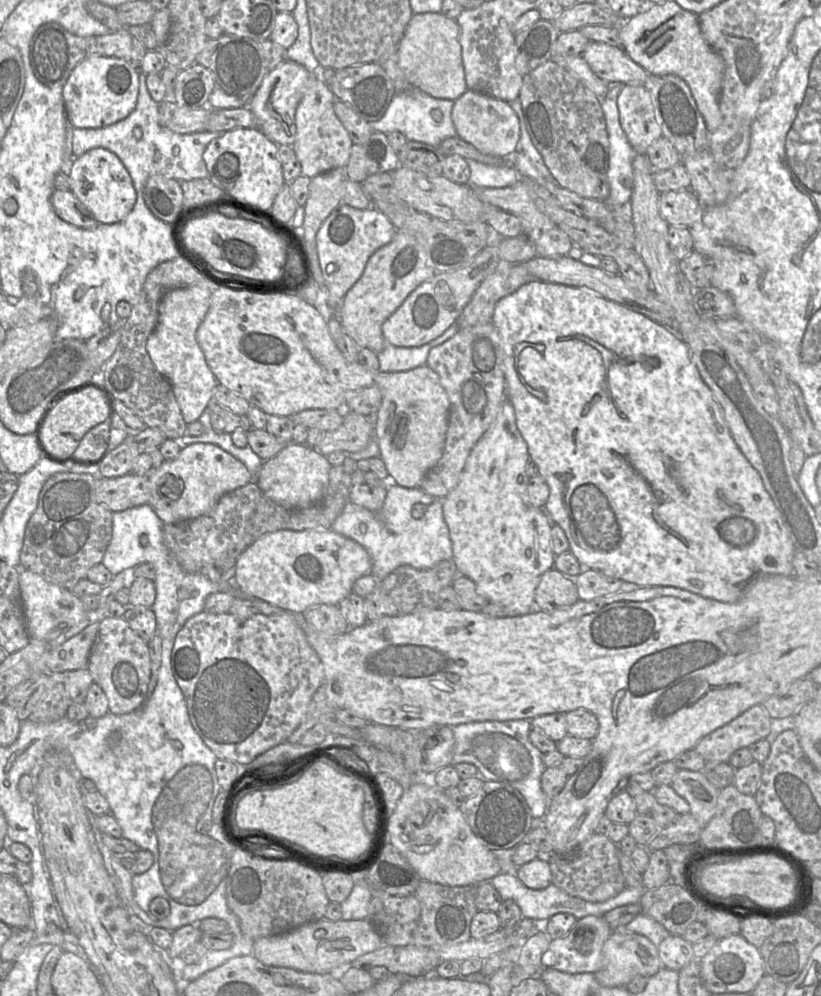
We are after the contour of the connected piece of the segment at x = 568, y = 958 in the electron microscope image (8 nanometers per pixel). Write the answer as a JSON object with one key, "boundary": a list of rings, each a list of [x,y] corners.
{"boundary":[[[591,915],[578,919],[566,936],[550,941],[549,949],[542,956],[544,969],[569,974],[594,974],[602,967],[602,948],[612,931],[603,916]]]}

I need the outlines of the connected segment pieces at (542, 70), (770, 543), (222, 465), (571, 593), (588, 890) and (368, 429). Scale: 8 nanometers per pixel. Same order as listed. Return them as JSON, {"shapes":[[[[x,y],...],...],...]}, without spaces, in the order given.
{"shapes":[[[[552,60],[523,76],[519,99],[531,141],[557,184],[586,198],[607,200],[609,137],[602,99]]],[[[536,279],[522,285],[518,290],[500,299],[494,308],[492,323],[496,328],[502,348],[502,362],[506,381],[507,397],[514,407],[516,425],[525,440],[530,458],[536,463],[539,474],[546,480],[549,486],[549,497],[543,509],[548,514],[552,523],[558,524],[565,532],[570,544],[570,550],[584,568],[596,569],[606,576],[635,583],[640,587],[645,586],[672,586],[686,589],[701,596],[712,598],[722,602],[737,602],[748,590],[748,586],[759,576],[783,575],[795,576],[793,568],[793,556],[796,551],[786,524],[780,511],[775,506],[771,496],[766,491],[761,476],[752,464],[747,460],[735,443],[729,427],[723,416],[723,411],[714,398],[711,389],[702,379],[696,365],[691,359],[687,344],[666,327],[656,323],[647,316],[635,312],[617,302],[606,299],[594,290],[586,287],[573,287],[553,282],[545,282]]],[[[211,443],[182,446],[174,460],[165,460],[145,476],[150,486],[149,505],[163,524],[175,524],[209,513],[226,493],[253,480],[246,466],[222,448]]],[[[554,567],[542,574],[535,590],[536,610],[567,608],[578,600],[575,578],[564,575]]],[[[593,833],[568,854],[553,854],[548,864],[552,884],[569,894],[588,902],[604,902],[617,896],[627,886],[620,868],[619,847],[606,835]]],[[[344,411],[341,426],[334,431],[325,431],[313,449],[325,457],[338,450],[350,453],[363,450],[375,433],[374,420],[371,417]]]]}

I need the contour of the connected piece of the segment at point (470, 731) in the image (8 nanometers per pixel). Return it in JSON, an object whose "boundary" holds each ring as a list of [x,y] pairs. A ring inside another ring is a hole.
{"boundary":[[[528,719],[470,722],[452,726],[455,743],[451,765],[471,763],[478,768],[484,782],[508,783],[517,789],[531,810],[532,830],[545,826],[544,815],[550,808],[551,800],[541,788],[541,776],[546,767],[542,759],[543,754],[529,740],[531,729],[531,722]]]}

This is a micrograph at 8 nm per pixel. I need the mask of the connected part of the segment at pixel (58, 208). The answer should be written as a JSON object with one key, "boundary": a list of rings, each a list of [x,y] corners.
{"boundary":[[[55,189],[51,195],[51,204],[58,217],[74,226],[92,229],[100,224],[70,190]]]}

